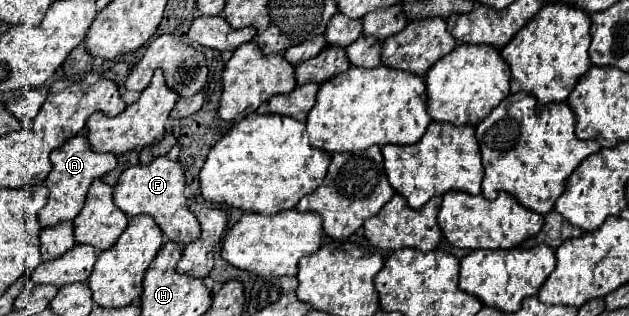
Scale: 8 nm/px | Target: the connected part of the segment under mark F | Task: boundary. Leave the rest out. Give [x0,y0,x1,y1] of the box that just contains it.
[113,157,199,245]

